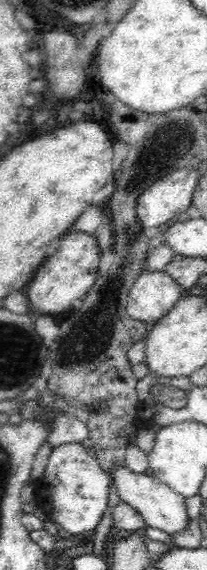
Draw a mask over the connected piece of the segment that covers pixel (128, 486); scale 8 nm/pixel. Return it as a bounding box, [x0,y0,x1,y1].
[110,463,190,535]

